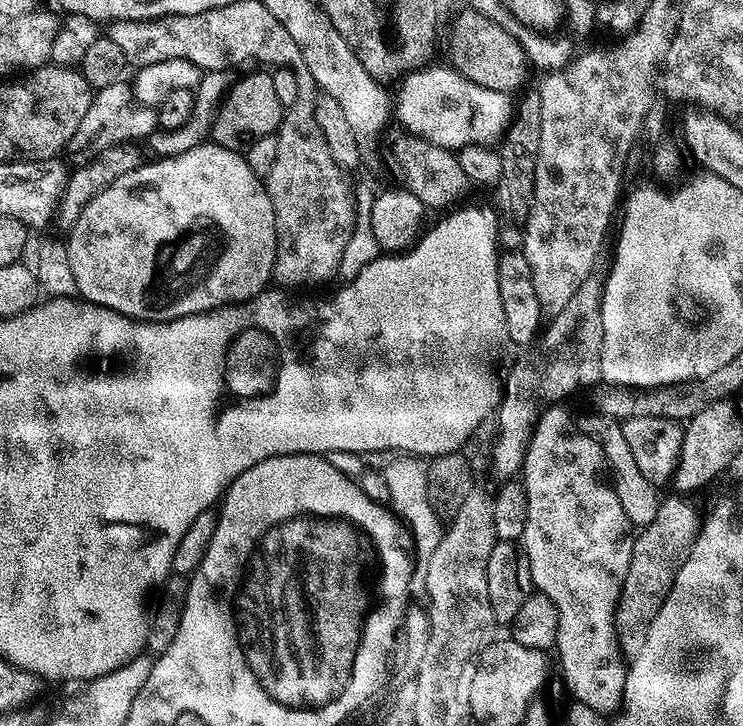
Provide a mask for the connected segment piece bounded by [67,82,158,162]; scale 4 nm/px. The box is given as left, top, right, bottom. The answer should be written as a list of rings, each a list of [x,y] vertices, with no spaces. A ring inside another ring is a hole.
[[[117,82],[99,89],[93,95],[90,110],[86,110],[78,130],[74,130],[74,138],[70,138],[67,151],[72,152],[76,162],[89,162],[116,144],[137,142],[140,138],[147,138],[157,131],[157,128],[155,107],[140,104],[132,92],[131,83]]]

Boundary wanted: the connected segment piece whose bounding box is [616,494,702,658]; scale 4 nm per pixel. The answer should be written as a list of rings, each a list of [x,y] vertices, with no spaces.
[[[680,494],[663,499],[654,522],[643,525],[635,533],[630,570],[626,570],[620,602],[616,606],[616,641],[625,657],[642,654],[646,634],[650,634],[650,622],[658,618],[658,610],[662,610],[662,602],[670,594],[674,578],[678,578],[678,570],[682,570],[682,562],[686,562],[700,532],[701,513],[696,513],[695,506],[688,500],[691,499]]]

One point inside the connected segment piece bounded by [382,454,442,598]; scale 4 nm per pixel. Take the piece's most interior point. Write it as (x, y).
(407, 477)

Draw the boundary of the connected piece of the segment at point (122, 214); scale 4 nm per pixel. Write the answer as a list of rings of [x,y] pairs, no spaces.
[[[205,142],[194,146],[194,150],[186,150],[186,154],[156,158],[151,162],[153,164],[141,163],[139,167],[122,174],[113,184],[106,186],[106,190],[90,198],[82,214],[78,214],[78,218],[72,224],[67,233],[69,236],[66,261],[70,274],[77,283],[77,293],[90,304],[109,308],[135,320],[166,322],[202,314],[215,308],[225,308],[228,304],[240,304],[265,291],[274,280],[272,271],[276,261],[276,219],[265,181],[257,176],[254,170],[250,170],[247,159],[235,148],[224,148],[221,144]]]

